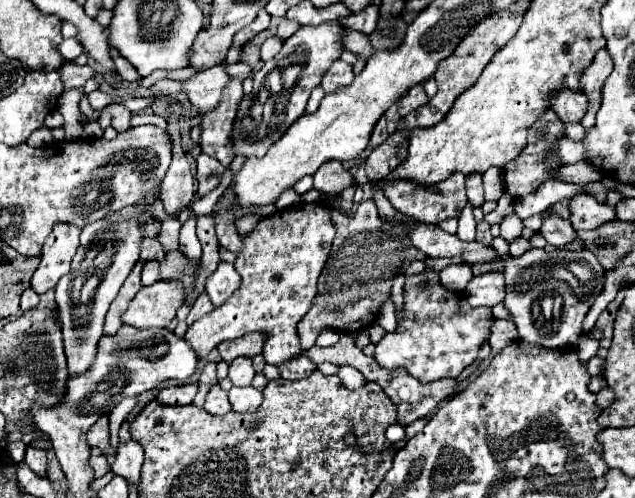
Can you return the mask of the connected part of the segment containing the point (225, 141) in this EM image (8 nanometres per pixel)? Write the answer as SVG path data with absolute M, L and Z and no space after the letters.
M230 79L220 105L212 113L202 115L202 153L218 159L224 167L228 167L234 159L234 151L230 151L230 131L242 97L242 81Z

